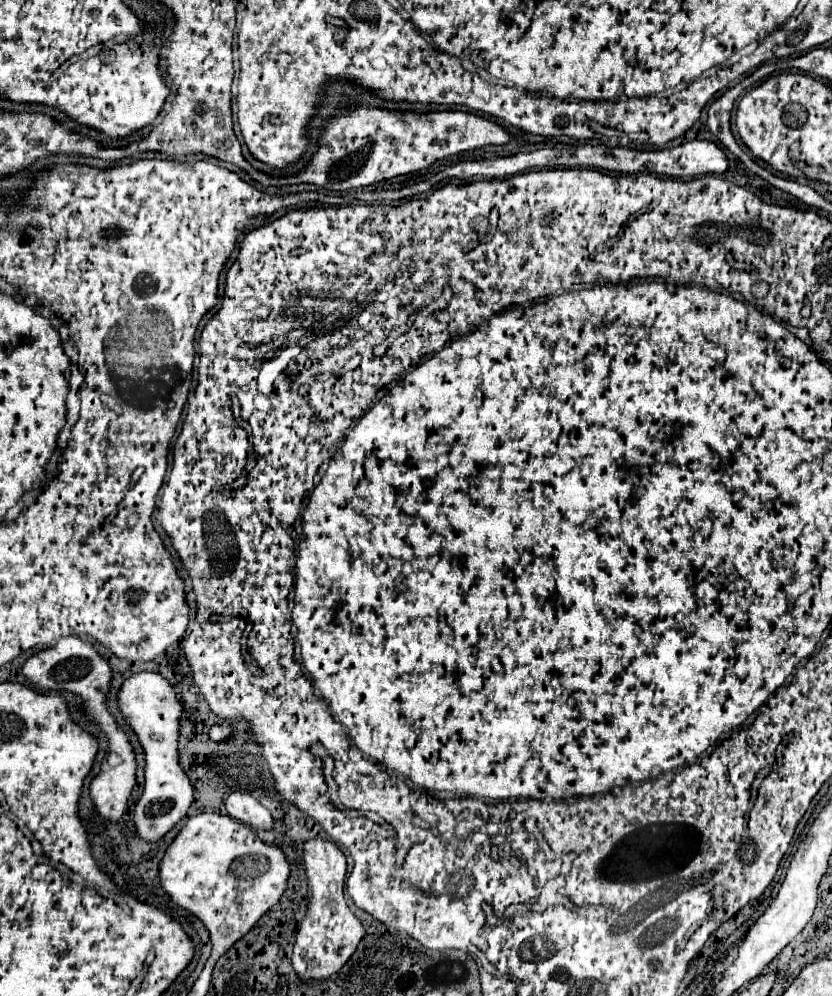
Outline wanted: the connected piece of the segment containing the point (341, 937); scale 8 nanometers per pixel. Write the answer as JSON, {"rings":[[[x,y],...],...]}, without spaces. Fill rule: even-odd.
{"rings":[[[314,838],[304,844],[304,872],[308,878],[308,910],[296,934],[291,963],[304,980],[326,980],[338,974],[354,954],[364,936],[360,920],[350,912],[344,898],[348,864],[342,850],[324,838]],[[312,938],[312,942],[310,942]]]}

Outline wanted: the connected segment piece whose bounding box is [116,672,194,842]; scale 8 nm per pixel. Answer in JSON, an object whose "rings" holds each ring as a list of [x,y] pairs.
{"rings":[[[156,672],[132,674],[122,682],[116,698],[126,724],[138,736],[146,760],[144,790],[134,806],[136,836],[144,842],[156,842],[186,816],[194,800],[194,788],[178,764],[178,720],[182,716],[182,700]]]}

